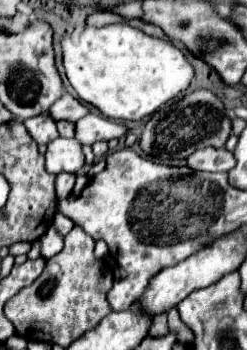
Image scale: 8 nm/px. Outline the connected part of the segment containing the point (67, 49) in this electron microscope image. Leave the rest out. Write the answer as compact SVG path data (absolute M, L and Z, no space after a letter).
M110 24L102 28L86 26L78 38L72 34L62 36L62 64L66 70L66 78L76 90L78 98L92 104L112 120L142 120L150 116L166 102L174 100L180 92L184 92L194 78L194 68L178 48L168 44L168 40L152 38L128 24Z

